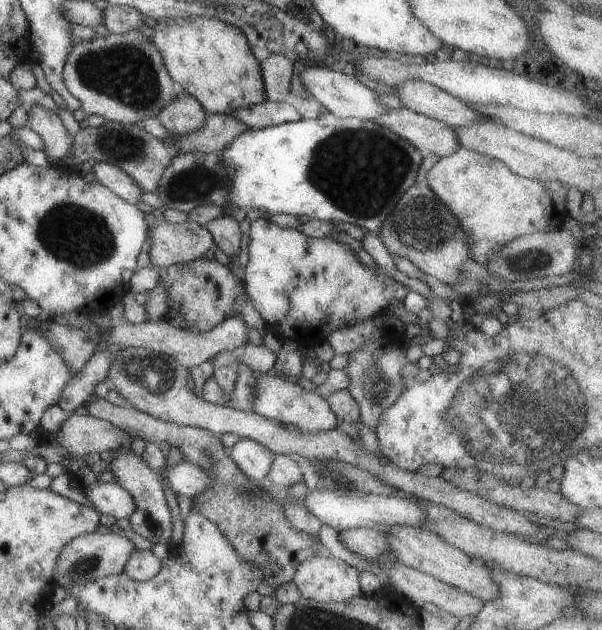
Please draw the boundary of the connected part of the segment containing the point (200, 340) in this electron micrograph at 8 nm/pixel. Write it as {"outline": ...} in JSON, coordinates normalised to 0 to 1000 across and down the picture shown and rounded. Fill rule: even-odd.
{"outline":[[[193,479],[183,490],[179,500],[183,524],[176,527],[176,544],[183,549],[196,546],[203,554],[211,551],[233,551],[254,559],[271,560],[289,568],[306,586],[312,587],[321,581],[355,567],[364,559],[385,557],[395,549],[410,543],[409,517],[397,503],[380,503],[365,511],[357,521],[341,527],[324,527],[319,522],[284,517],[274,510],[236,511],[216,514],[204,502],[204,483]]]}

